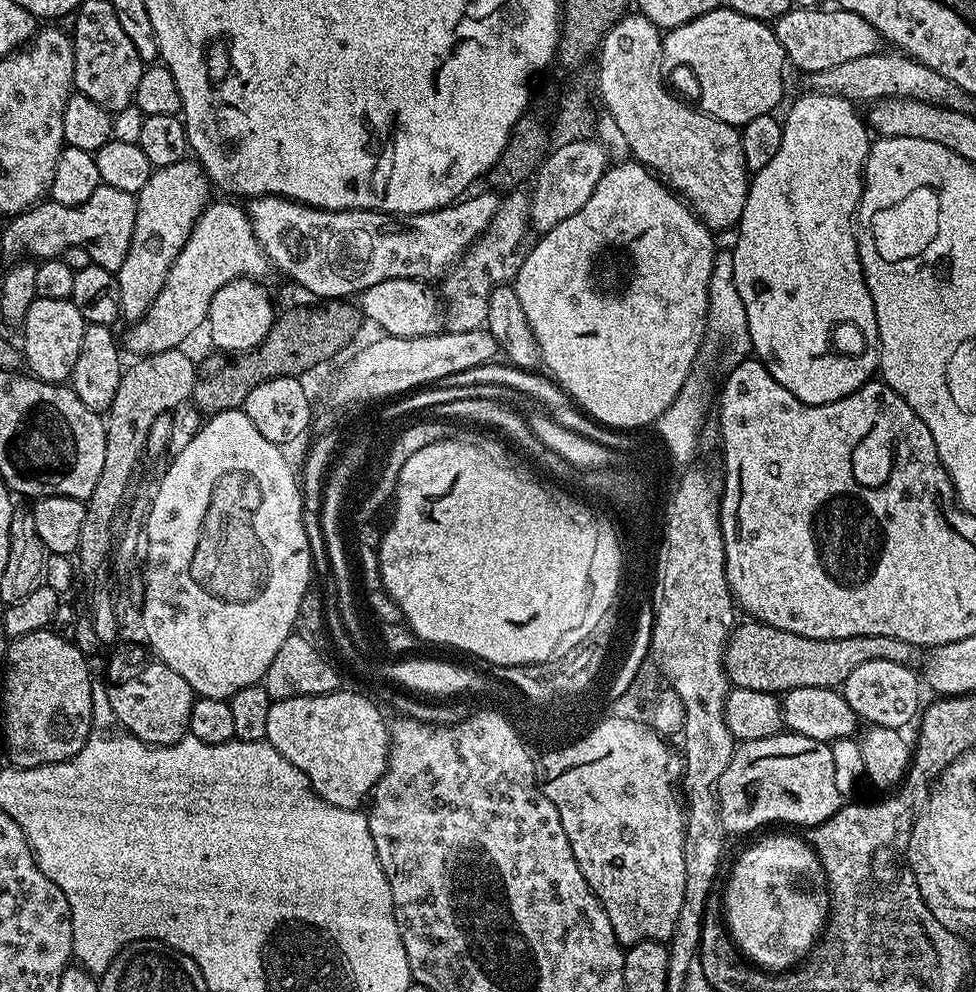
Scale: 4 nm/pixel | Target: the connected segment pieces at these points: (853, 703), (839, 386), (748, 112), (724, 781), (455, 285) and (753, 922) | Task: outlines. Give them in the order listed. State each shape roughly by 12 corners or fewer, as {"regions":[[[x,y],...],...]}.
{"regions":[[[862,662],[842,685],[861,721],[907,729],[921,711],[913,669]],[[808,92],[730,251],[755,359],[829,404],[880,366],[870,132]],[[721,6],[663,33],[699,107],[775,113],[786,57],[765,21]],[[743,741],[716,784],[725,833],[815,826],[842,803],[831,743]],[[501,199],[490,226],[443,277],[451,331],[484,328],[495,284],[534,243],[530,200]],[[764,836],[722,893],[753,965],[799,965],[829,918],[807,839]]]}

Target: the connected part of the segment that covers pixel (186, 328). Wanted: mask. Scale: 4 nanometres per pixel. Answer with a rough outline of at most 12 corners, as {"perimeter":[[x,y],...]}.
{"perimeter":[[209,203],[158,298],[122,336],[133,357],[180,348],[214,294],[270,261],[236,204]]}

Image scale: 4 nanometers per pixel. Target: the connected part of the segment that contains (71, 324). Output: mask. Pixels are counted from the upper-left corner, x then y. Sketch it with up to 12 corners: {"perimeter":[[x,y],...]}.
{"perimeter":[[37,296],[26,310],[27,371],[64,384],[86,322],[71,298]]}

